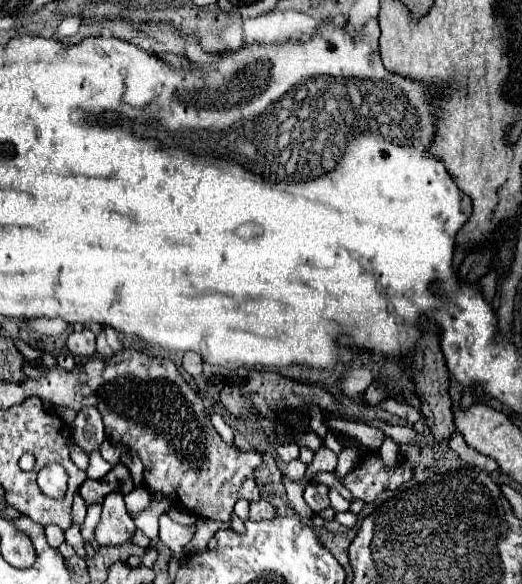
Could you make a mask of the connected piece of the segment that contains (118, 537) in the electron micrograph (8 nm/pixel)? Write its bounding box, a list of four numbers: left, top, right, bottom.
[96,492,134,544]

